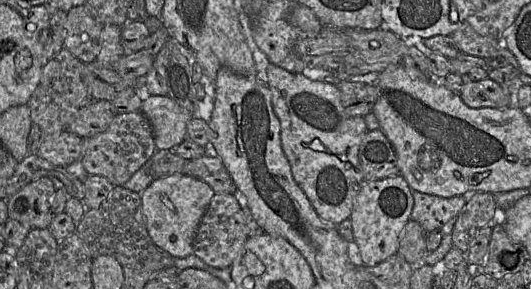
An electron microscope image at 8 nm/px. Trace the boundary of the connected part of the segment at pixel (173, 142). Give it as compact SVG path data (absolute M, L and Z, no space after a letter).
M150 96L141 110L149 120L158 150L174 150L186 139L187 123L193 116L168 96Z

